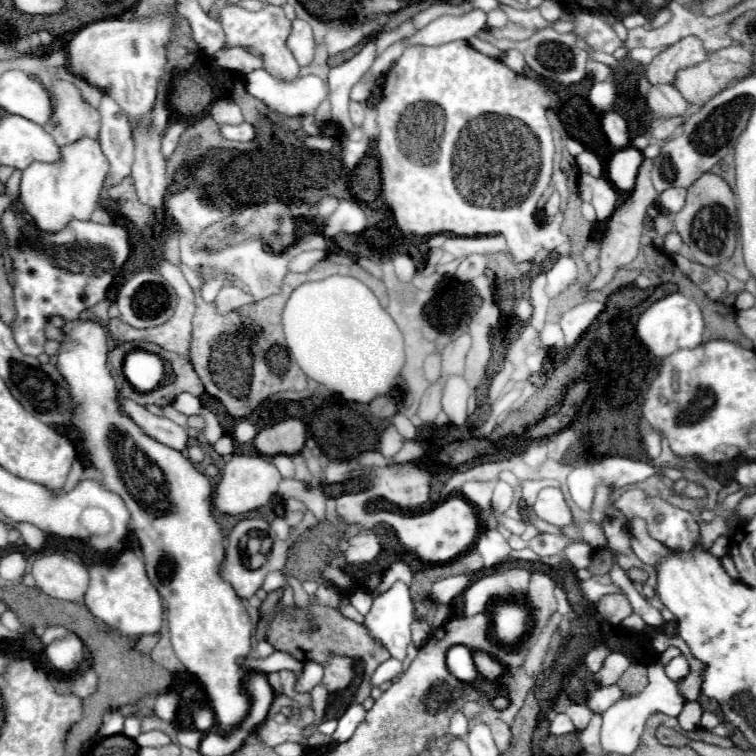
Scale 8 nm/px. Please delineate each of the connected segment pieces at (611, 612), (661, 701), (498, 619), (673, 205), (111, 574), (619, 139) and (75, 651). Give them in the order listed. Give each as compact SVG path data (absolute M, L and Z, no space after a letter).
M613 593L613 595L605 595L599 603L597 603L597 611L613 625L619 625L625 617L629 617L633 613L629 601L625 595L621 593Z
M659 663L649 665L649 685L643 693L633 697L623 697L615 705L611 705L603 713L601 727L601 753L605 755L633 755L635 747L639 747L639 735L643 733L643 725L653 711L677 717L685 705L685 699L679 693L679 683L671 681Z
M499 601L493 609L491 609L491 619L493 619L493 635L505 643L505 645L513 645L517 643L527 631L529 631L529 611L525 605L517 605L517 603L507 603L507 601Z
M671 187L671 189L663 191L663 193L659 195L659 205L661 205L661 209L667 211L667 213L671 213L671 215L677 213L677 211L681 211L683 205L685 205L685 193L687 193L687 191L683 191L683 189L679 189L679 187Z
M123 547L115 557L105 559L103 565L89 567L89 587L85 593L85 605L109 629L115 629L125 637L141 637L157 633L161 629L161 595L147 579L143 559L131 547Z
M612 109L605 113L603 131L609 143L615 148L623 148L630 143L627 119L618 111Z
M67 633L45 647L45 657L51 669L73 673L83 659L83 641L75 633Z

